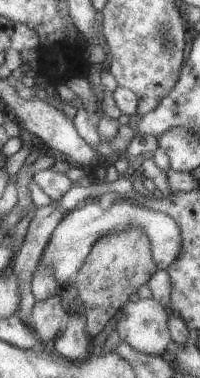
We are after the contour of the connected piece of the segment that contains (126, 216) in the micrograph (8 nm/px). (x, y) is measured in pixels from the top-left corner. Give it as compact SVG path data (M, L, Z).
M121 199L117 203L112 203L107 209L101 209L96 201L87 201L66 212L49 235L49 241L43 247L39 265L45 265L47 269L51 269L55 283L63 288L63 285L75 276L79 266L85 261L85 256L89 253L91 246L101 235L105 235L109 231L121 231L127 227L143 229L143 233L149 239L151 258L157 270L167 269L179 257L181 235L179 235L179 227L175 221L164 213L146 207L137 207L131 201Z

